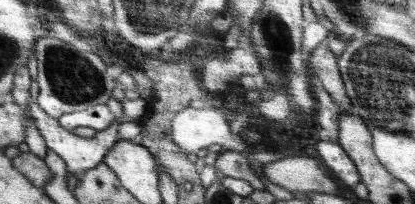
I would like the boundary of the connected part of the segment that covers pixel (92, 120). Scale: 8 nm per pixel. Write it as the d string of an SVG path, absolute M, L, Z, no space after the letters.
M96 104L86 110L63 114L58 118L59 125L67 131L78 127L90 127L101 131L108 128L115 121L114 113L106 104Z

